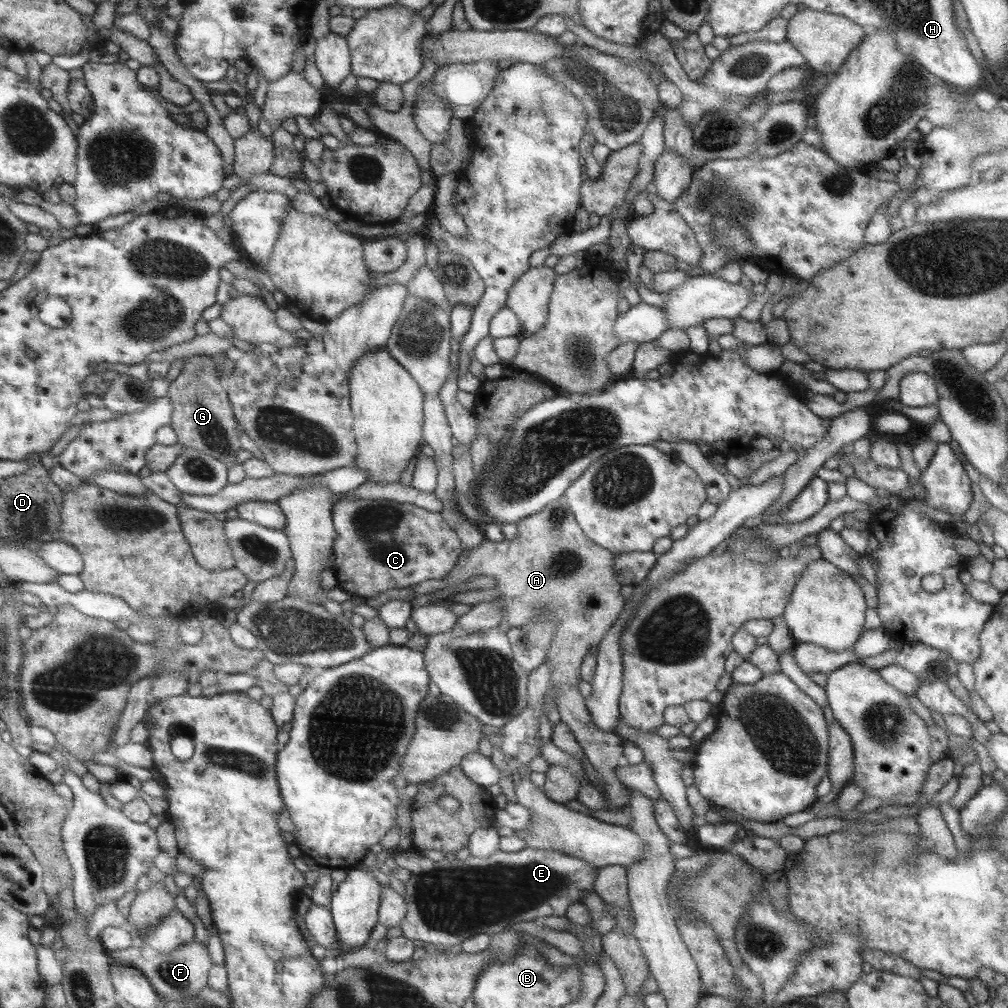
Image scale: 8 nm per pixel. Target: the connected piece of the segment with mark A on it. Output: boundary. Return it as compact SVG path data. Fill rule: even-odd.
M561 495L559 498L548 502L538 513L533 513L527 515L523 520L519 521L516 524L516 531L517 536L513 540L505 540L503 539L500 542L492 542L486 539L482 540L482 543L477 548L464 548L460 552L458 556L458 560L455 563L455 566L444 576L443 580L448 582L448 585L457 586L465 582L470 576L493 576L497 583L493 588L497 586L500 591L500 595L497 598L497 602L501 604L501 621L499 622L506 622L510 629L518 629L521 626L525 626L527 622L531 622L533 618L537 618L537 616L545 616L555 629L553 629L553 641L551 641L551 645L549 645L549 649L545 653L545 660L543 662L547 662L549 666L551 666L551 673L549 673L549 687L554 688L554 695L556 696L556 709L558 710L558 714L560 716L560 721L564 722L569 728L571 734L575 738L577 745L582 749L585 758L590 762L593 769L597 771L599 775L599 780L601 780L602 784L602 792L604 794L604 799L606 800L606 808L607 810L621 808L627 804L629 797L630 797L630 790L621 784L621 781L615 776L614 768L623 762L622 756L622 740L619 739L613 733L607 734L607 732L603 733L597 728L597 725L592 721L590 717L589 711L587 710L586 704L584 703L585 699L581 696L579 689L577 688L577 684L580 681L579 674L580 674L580 664L582 663L583 657L587 654L591 646L595 646L601 642L601 638L605 636L605 632L609 630L609 626L619 618L621 612L623 612L623 608L625 608L625 601L620 594L620 584L615 580L614 577L614 554L609 552L607 549L604 549L602 546L591 542L584 534L583 531L580 529L580 526L577 524L577 521L574 519L573 514L569 510L567 499L564 495Z

